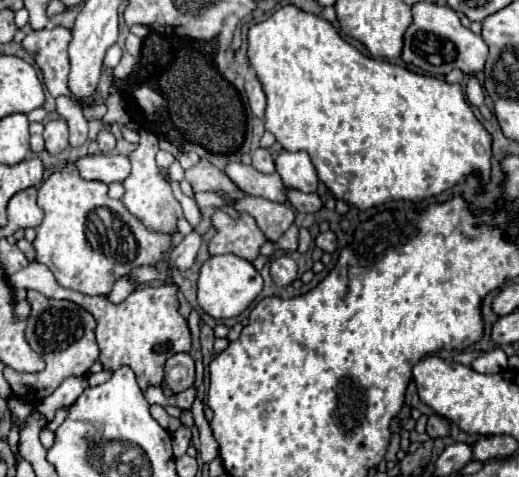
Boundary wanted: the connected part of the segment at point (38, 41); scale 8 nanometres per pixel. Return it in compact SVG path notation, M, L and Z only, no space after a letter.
M58 25L54 29L30 31L26 39L22 41L24 49L40 65L42 75L44 75L44 85L52 97L60 97L60 95L72 97L68 89L68 73L70 73L68 43L70 39L72 39L70 29Z

